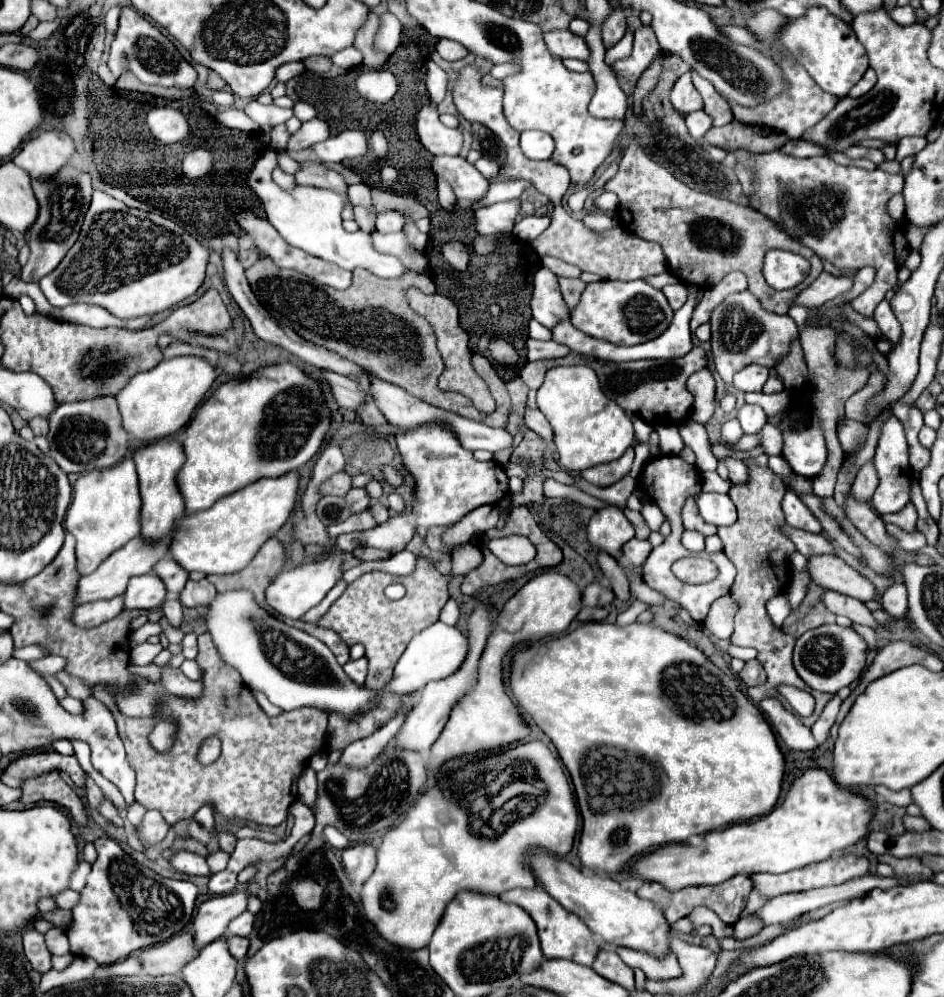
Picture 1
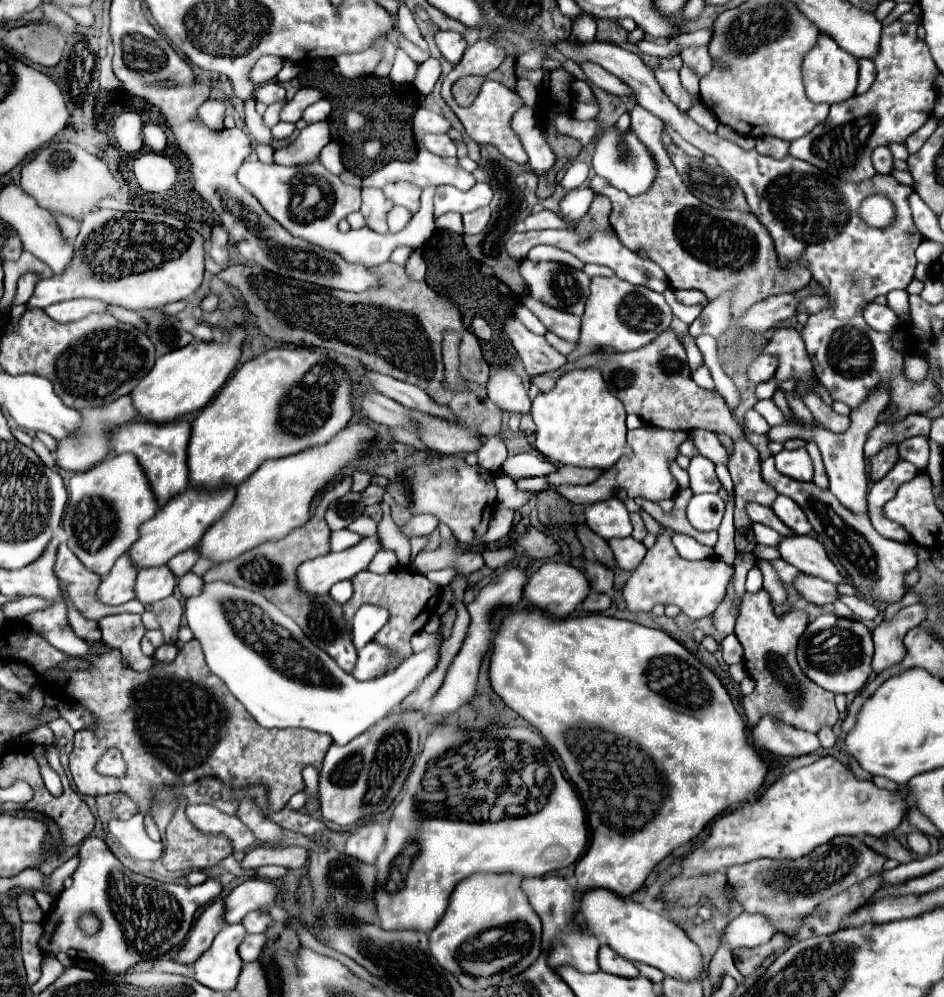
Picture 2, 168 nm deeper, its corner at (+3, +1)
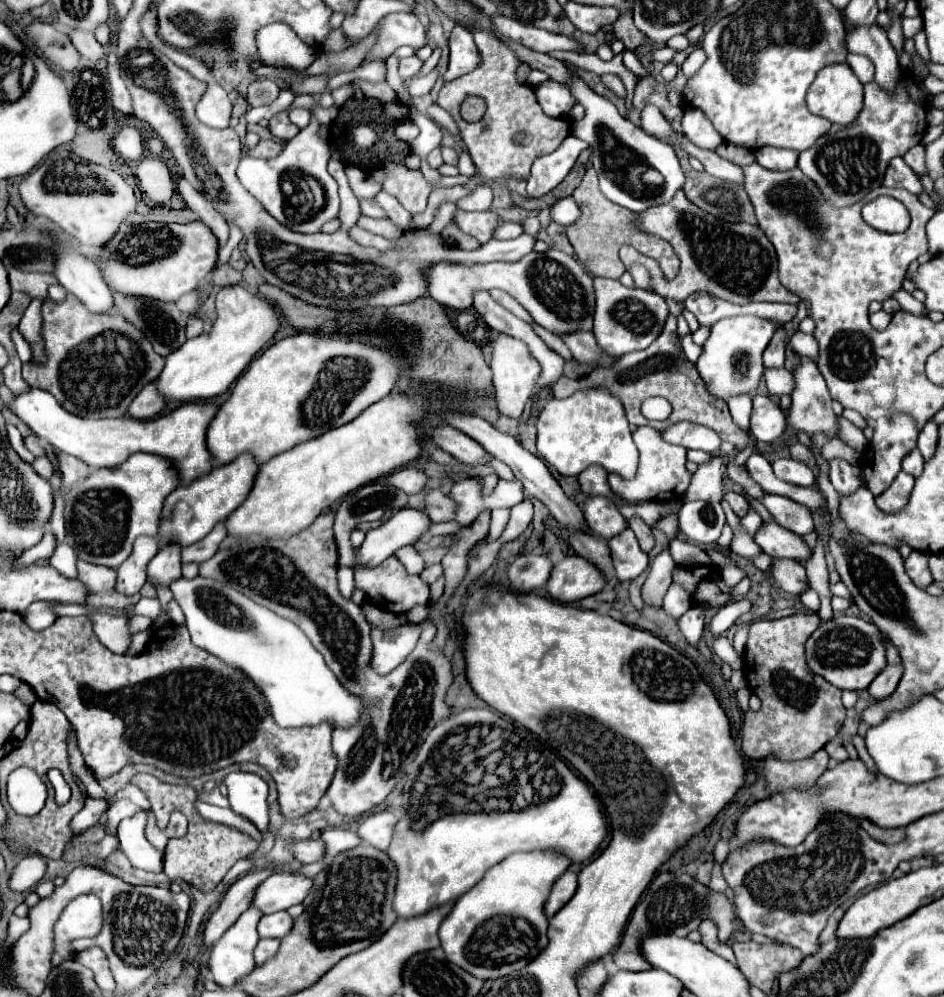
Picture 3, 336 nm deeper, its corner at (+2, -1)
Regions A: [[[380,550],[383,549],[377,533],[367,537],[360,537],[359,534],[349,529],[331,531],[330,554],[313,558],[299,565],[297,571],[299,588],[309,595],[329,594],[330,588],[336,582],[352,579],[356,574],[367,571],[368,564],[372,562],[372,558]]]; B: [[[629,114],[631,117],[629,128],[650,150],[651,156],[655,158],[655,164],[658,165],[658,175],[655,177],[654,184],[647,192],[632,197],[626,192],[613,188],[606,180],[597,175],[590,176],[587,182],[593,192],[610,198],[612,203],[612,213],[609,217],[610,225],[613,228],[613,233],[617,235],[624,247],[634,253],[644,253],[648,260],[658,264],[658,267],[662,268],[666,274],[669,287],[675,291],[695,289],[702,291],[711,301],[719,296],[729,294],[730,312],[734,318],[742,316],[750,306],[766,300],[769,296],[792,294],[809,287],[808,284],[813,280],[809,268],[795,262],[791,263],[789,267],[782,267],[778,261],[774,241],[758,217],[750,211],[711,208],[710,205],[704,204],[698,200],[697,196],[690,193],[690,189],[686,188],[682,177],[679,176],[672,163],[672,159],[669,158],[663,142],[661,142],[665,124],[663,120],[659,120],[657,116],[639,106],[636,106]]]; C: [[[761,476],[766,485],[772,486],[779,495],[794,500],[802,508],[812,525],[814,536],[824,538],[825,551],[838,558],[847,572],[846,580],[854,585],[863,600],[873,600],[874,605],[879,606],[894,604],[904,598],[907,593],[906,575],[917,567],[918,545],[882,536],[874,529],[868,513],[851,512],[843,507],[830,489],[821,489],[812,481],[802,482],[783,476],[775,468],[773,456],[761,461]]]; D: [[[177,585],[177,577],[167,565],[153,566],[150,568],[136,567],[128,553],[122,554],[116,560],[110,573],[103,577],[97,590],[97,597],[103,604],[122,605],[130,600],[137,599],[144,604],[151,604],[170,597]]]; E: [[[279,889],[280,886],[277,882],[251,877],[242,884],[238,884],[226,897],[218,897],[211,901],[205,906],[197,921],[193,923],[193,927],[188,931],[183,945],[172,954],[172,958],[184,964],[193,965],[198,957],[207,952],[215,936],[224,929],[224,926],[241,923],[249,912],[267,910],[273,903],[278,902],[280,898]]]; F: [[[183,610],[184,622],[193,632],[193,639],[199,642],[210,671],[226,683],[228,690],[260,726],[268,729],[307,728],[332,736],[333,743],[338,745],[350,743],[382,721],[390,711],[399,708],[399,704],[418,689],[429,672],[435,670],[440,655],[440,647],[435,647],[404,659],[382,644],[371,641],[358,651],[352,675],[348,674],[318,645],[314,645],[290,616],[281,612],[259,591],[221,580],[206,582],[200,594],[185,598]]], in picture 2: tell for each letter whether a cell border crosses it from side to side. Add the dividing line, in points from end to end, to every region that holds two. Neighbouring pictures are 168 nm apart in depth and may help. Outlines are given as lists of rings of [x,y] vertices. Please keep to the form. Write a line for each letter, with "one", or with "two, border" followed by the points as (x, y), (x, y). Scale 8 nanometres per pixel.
A: two, border (361, 537), (351, 546), (338, 551), (331, 551)
B: one
C: one
D: two, border (139, 569), (134, 583), (136, 598)
E: two, border (225, 897), (222, 915), (227, 923)
F: two, border (404, 660), (393, 669), (371, 679), (357, 679), (352, 675)

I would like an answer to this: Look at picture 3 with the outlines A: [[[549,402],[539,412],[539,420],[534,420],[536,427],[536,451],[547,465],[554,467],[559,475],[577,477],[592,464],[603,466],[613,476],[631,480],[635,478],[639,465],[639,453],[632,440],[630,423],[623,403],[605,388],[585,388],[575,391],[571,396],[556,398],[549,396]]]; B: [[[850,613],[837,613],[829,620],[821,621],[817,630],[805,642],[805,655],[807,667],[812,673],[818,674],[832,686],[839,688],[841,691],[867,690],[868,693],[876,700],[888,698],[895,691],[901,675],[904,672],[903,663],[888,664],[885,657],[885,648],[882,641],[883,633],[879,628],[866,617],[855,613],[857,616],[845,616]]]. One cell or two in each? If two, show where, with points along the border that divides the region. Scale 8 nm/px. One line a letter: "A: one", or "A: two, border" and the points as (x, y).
A: one
B: two, border (887, 664), (872, 679), (866, 689)

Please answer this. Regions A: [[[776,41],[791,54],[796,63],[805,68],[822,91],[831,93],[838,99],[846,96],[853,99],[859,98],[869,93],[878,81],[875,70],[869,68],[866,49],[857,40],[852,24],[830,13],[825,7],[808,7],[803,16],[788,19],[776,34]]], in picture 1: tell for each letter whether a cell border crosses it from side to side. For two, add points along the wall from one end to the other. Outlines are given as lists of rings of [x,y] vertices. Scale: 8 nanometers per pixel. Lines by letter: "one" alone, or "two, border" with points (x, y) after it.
A: two, border (868, 67), (848, 91), (848, 95)

